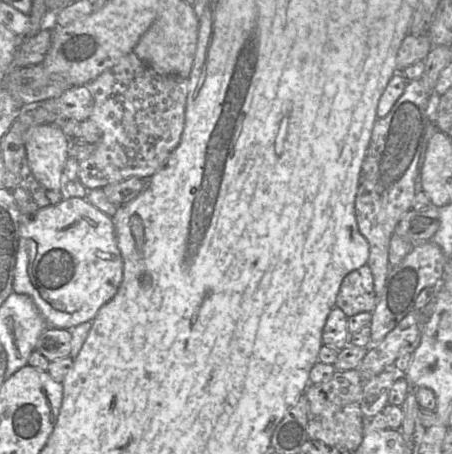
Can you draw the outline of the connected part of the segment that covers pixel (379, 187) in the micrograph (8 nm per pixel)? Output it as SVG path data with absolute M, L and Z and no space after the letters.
M421 79L406 82L401 97L390 112L375 121L362 164L355 199L355 216L358 229L369 244L367 265L373 273L376 295L381 294L389 272L391 237L403 215L413 208L417 166L429 126L427 106L430 93L425 90Z

